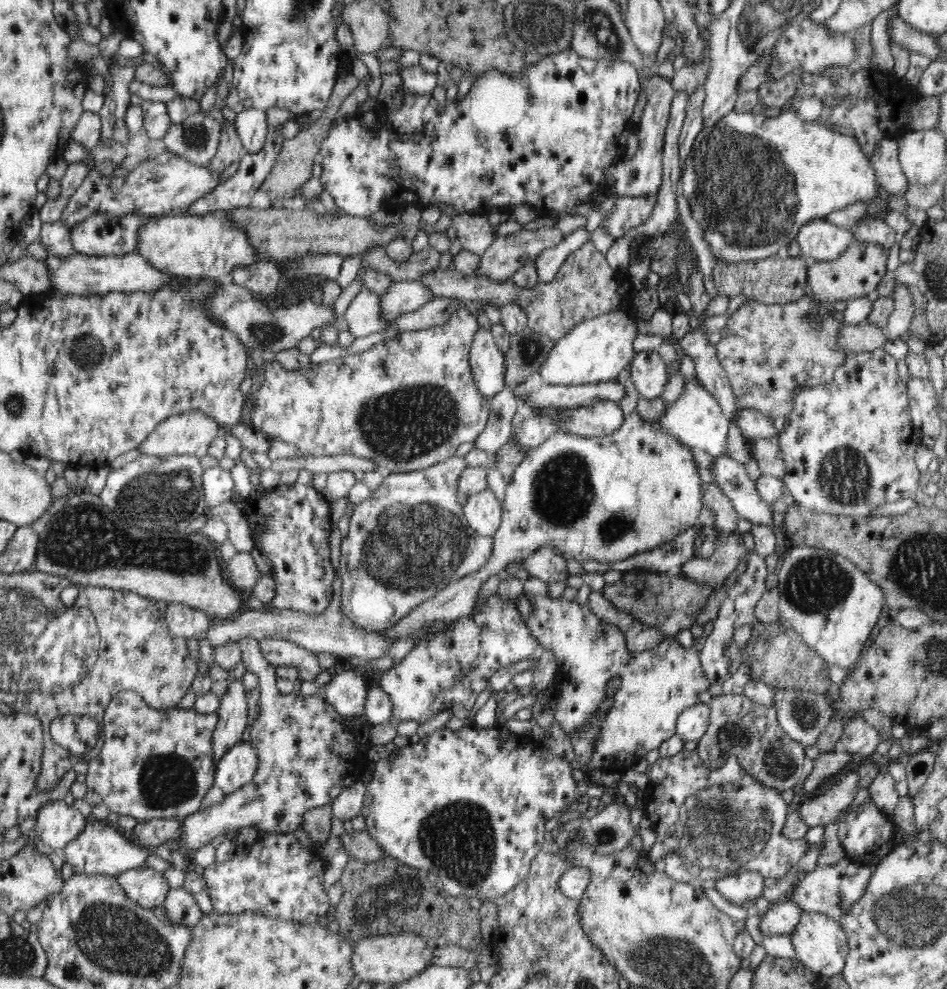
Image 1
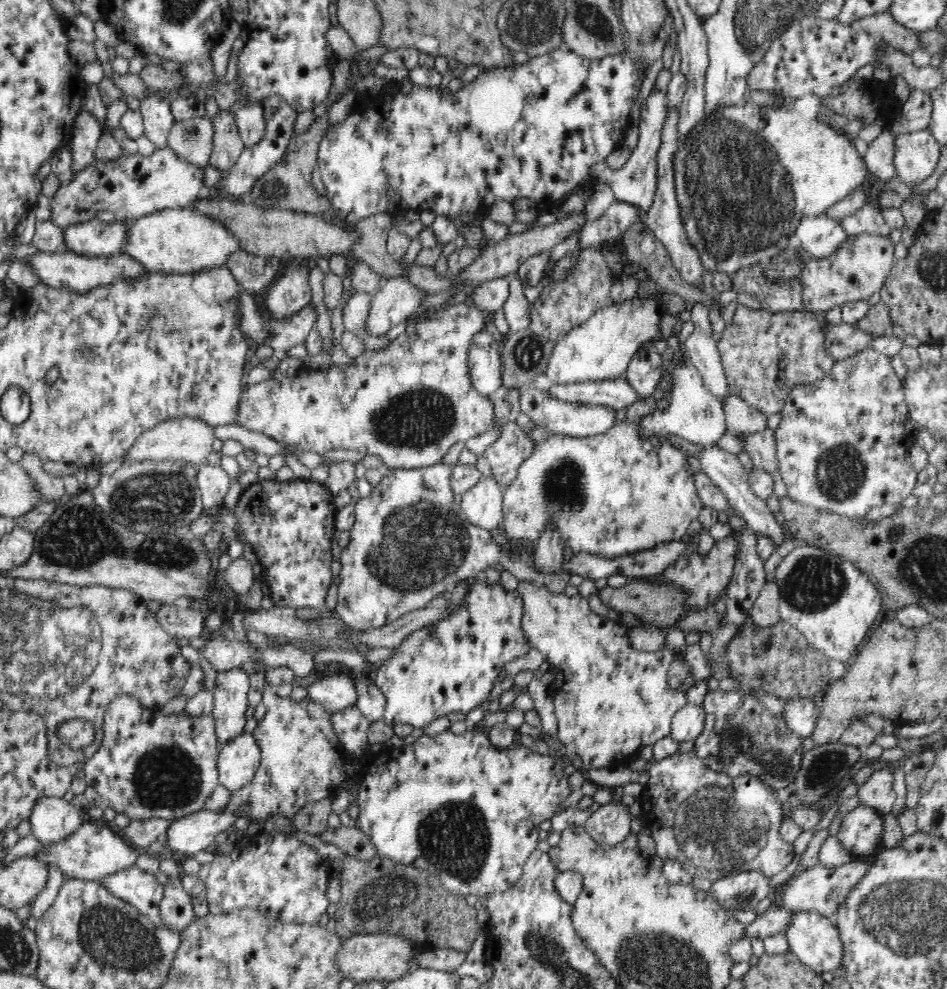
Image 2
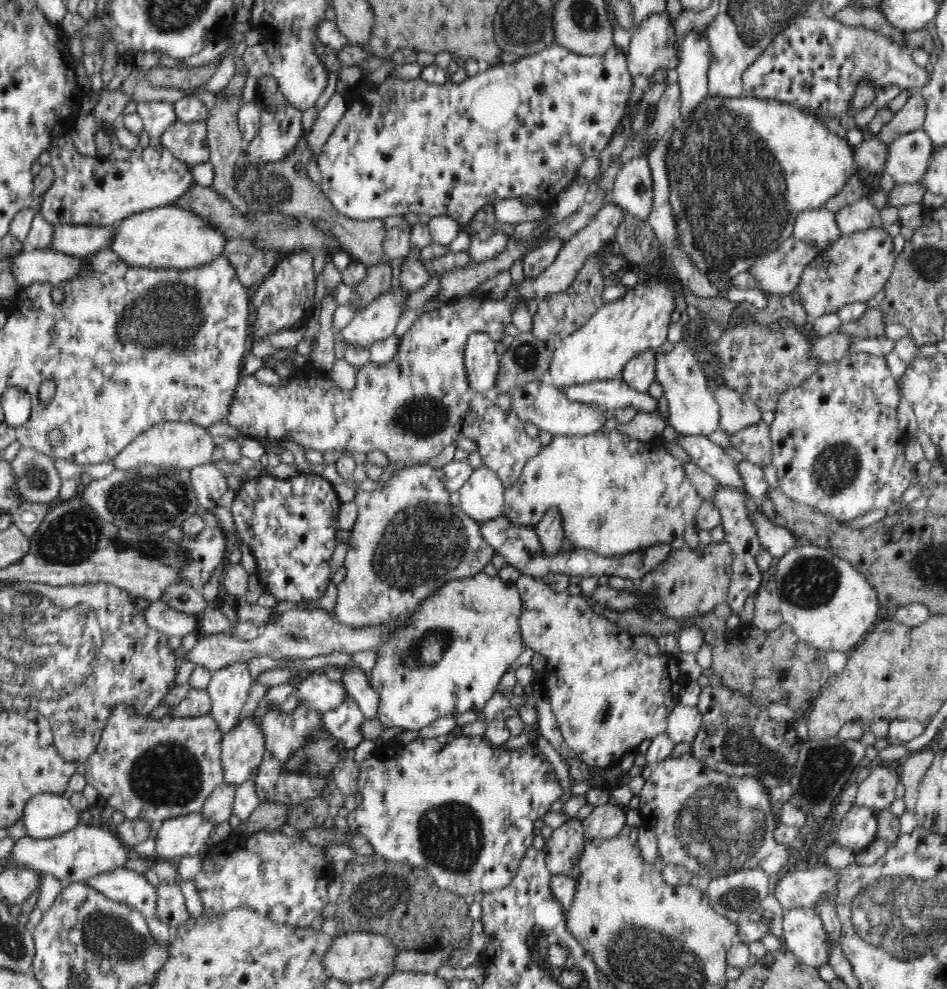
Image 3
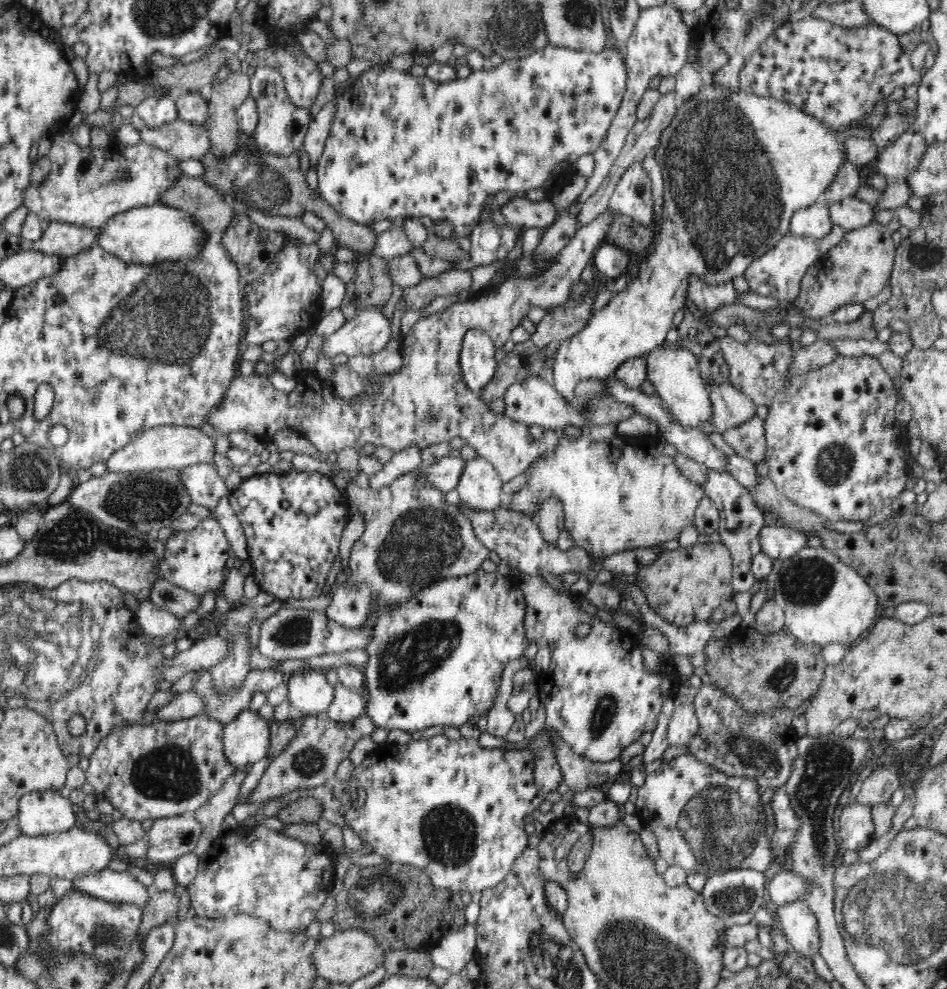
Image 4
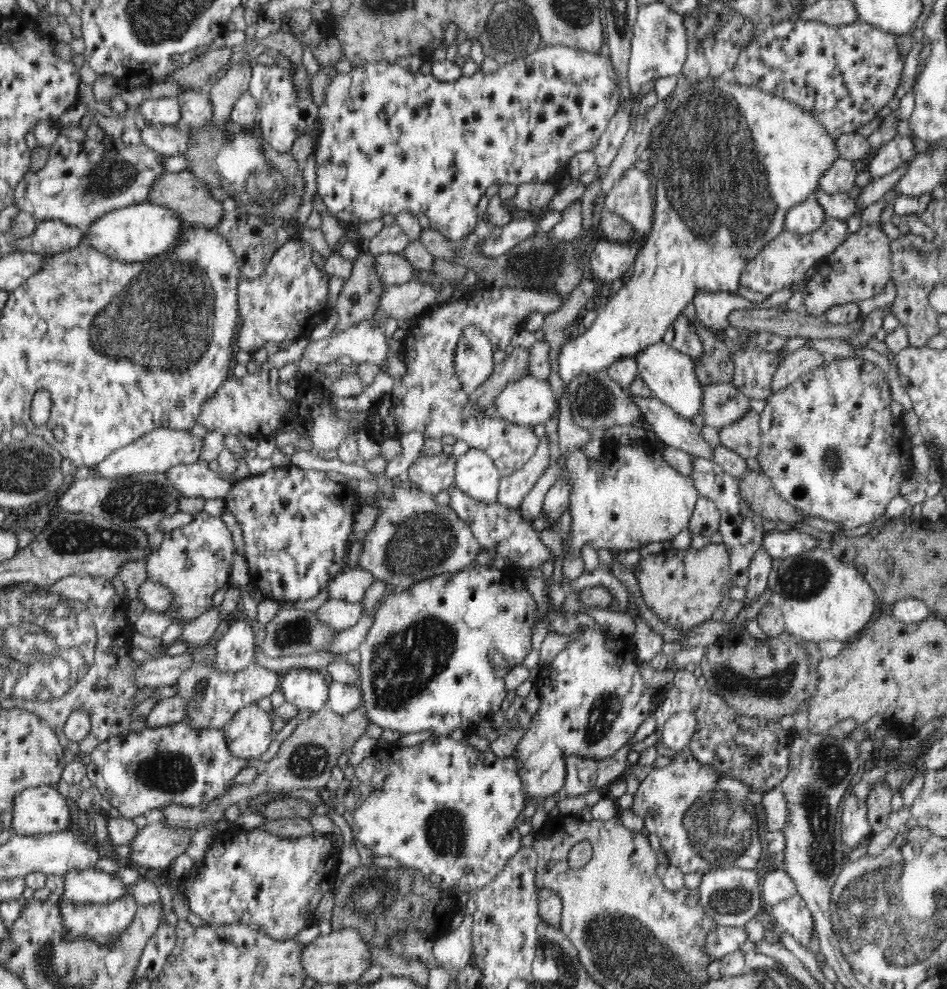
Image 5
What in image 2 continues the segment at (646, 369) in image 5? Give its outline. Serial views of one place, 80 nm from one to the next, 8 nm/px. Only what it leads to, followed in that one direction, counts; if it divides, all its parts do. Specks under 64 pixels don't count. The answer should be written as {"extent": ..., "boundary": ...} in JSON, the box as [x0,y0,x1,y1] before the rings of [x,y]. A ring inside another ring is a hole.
{"extent":[639,321,727,447],"boundary":[[[690,321],[684,322],[678,335],[679,348],[684,353],[686,360],[684,365],[680,365],[677,360],[673,359],[675,367],[671,372],[670,407],[665,411],[657,409],[656,414],[642,418],[639,432],[641,438],[673,435],[700,447],[716,447],[721,436],[727,432],[724,406],[723,402],[716,399],[707,389],[702,375],[685,352],[684,342],[694,330],[692,323]]]}

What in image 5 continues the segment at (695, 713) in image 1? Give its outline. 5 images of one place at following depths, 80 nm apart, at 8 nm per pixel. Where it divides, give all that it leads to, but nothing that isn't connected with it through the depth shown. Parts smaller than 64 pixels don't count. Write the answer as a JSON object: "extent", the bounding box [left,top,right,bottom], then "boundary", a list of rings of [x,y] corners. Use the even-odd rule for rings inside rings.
{"extent":[659,712,696,752],"boundary":[[[679,712],[673,714],[664,724],[664,730],[660,733],[659,741],[665,747],[680,752],[689,746],[691,738],[696,732],[696,717],[692,712]]]}

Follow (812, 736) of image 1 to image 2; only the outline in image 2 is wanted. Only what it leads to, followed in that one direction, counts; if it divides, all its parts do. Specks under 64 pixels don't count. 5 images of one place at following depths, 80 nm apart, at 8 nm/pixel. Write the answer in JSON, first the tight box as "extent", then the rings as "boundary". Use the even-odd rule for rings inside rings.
{"extent":[783,697,820,739],"boundary":[[[811,697],[790,698],[783,703],[783,719],[786,726],[801,739],[812,736],[816,728],[816,720],[820,716],[820,707]]]}

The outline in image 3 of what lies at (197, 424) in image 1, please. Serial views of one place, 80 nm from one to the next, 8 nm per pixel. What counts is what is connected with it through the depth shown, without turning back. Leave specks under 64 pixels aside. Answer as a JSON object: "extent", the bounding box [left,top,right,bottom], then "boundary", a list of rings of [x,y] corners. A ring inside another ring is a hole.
{"extent":[112,421,216,470],"boundary":[[[168,421],[152,426],[142,432],[117,458],[112,462],[112,468],[118,470],[136,470],[144,466],[158,468],[178,468],[192,470],[202,464],[212,463],[212,454],[216,445],[210,432],[193,422]]]}

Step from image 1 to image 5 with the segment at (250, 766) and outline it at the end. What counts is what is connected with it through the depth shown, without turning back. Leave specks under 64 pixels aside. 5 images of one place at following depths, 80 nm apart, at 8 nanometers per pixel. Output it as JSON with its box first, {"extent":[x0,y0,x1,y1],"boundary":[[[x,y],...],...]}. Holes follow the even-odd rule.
{"extent":[223,703,273,758],"boundary":[[[257,703],[248,704],[234,714],[223,728],[227,747],[236,758],[260,758],[272,740],[273,722]]]}

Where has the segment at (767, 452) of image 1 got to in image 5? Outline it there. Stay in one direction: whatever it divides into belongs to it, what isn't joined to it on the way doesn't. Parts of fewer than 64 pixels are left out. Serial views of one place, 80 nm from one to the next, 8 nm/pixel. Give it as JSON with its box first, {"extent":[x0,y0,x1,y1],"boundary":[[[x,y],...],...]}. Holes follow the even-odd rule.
{"extent":[719,409,761,458],"boundary":[[[752,409],[740,421],[719,431],[721,445],[742,458],[756,458],[761,448],[759,415]]]}

